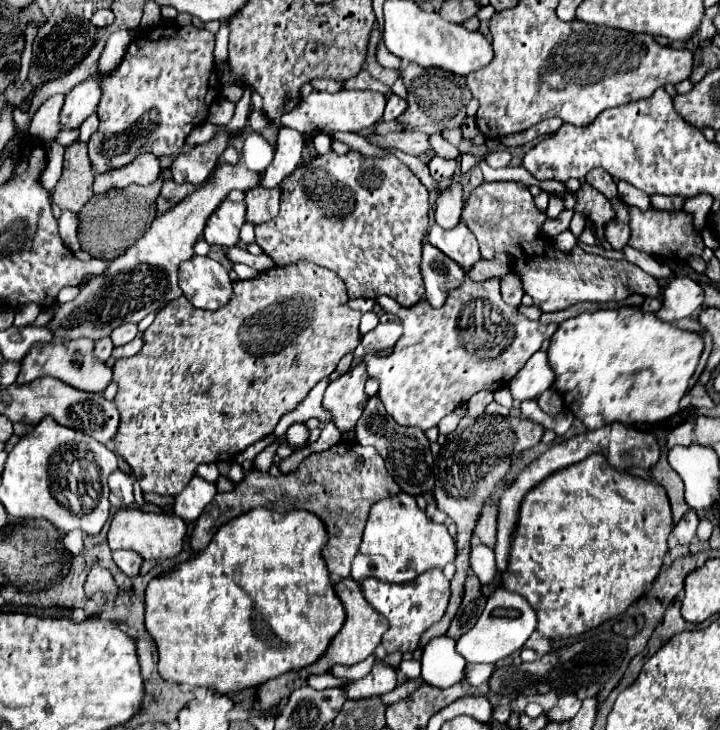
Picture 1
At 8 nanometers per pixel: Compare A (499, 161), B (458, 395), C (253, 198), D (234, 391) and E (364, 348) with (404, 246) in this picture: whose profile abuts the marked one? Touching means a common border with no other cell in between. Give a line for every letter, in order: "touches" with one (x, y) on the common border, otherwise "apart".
A: apart
B: touches (397, 302)
C: touches (278, 210)
D: touches (322, 267)
E: apart

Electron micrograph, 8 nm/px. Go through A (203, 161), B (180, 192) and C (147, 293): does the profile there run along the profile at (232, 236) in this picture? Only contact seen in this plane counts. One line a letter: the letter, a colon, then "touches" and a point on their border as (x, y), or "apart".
A: apart
B: apart
C: touches (210, 215)

